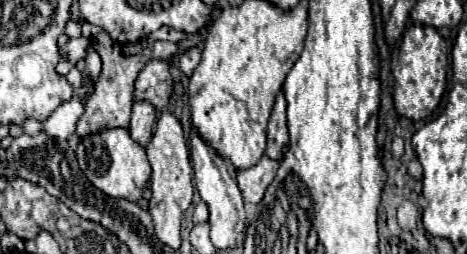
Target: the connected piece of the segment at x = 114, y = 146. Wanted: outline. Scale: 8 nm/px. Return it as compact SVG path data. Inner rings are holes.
M105 128L101 132L79 138L75 154L79 160L79 168L89 178L89 182L107 196L137 202L143 194L143 188L149 184L151 166L147 162L145 148L141 148L125 128Z

